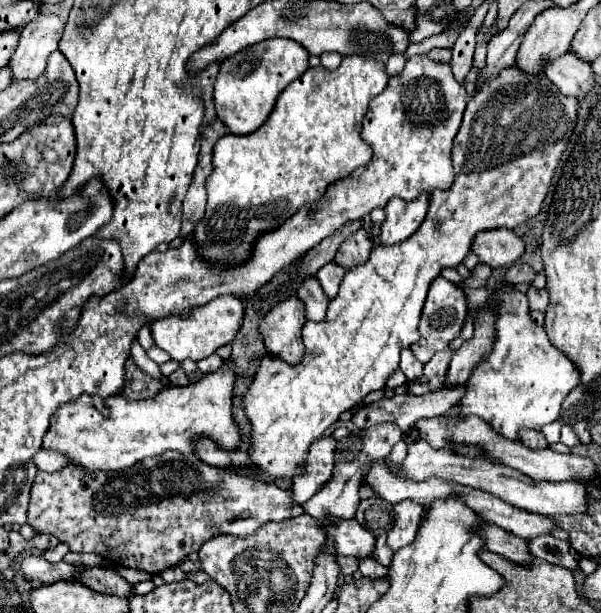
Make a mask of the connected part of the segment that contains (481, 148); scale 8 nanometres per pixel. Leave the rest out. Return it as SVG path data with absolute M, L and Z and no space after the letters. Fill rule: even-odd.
M509 66L479 86L479 90L467 102L467 110L453 144L455 184L449 190L431 192L429 212L419 226L419 232L415 232L411 240L403 240L403 244L375 246L367 262L347 270L343 284L339 286L339 294L329 302L325 320L305 322L301 332L305 354L299 364L287 364L273 354L263 356L251 386L241 398L241 406L245 408L245 416L251 426L247 452L251 468L255 468L255 476L261 480L299 476L305 464L303 460L307 448L321 438L345 410L357 406L369 392L385 388L387 378L399 368L401 350L419 340L417 324L427 290L441 270L463 264L477 232L501 226L515 228L541 210L559 164L559 156L569 140L569 132L575 128L575 118L577 98L563 96L543 74L527 74L517 66ZM521 122L535 122L535 128L531 128L525 138L521 138ZM465 188L475 188L475 202Z

